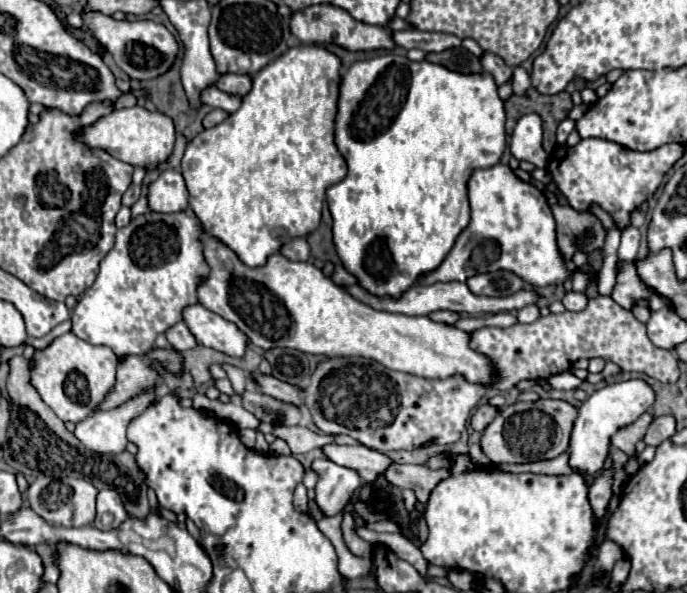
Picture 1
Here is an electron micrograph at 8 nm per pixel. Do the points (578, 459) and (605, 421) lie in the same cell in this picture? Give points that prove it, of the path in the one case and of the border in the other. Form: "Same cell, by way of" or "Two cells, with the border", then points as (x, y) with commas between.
Same cell, by way of (597, 425)

